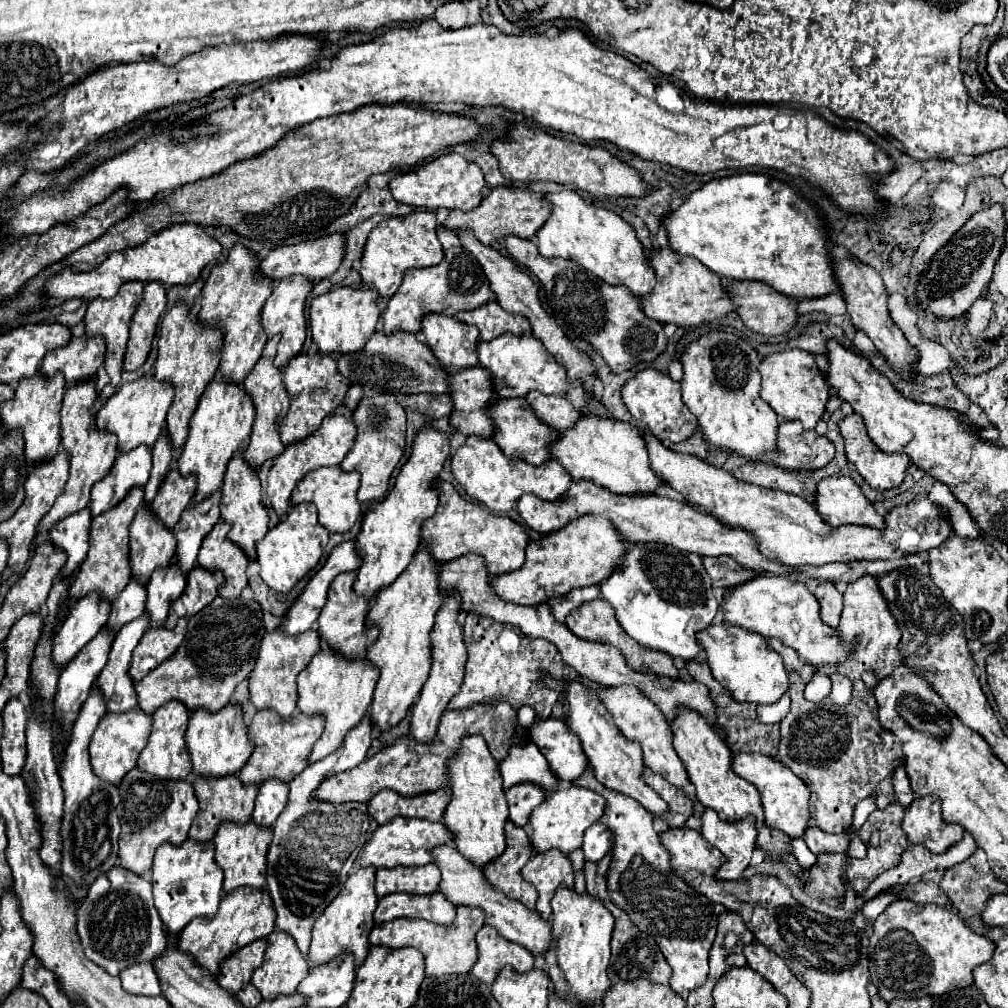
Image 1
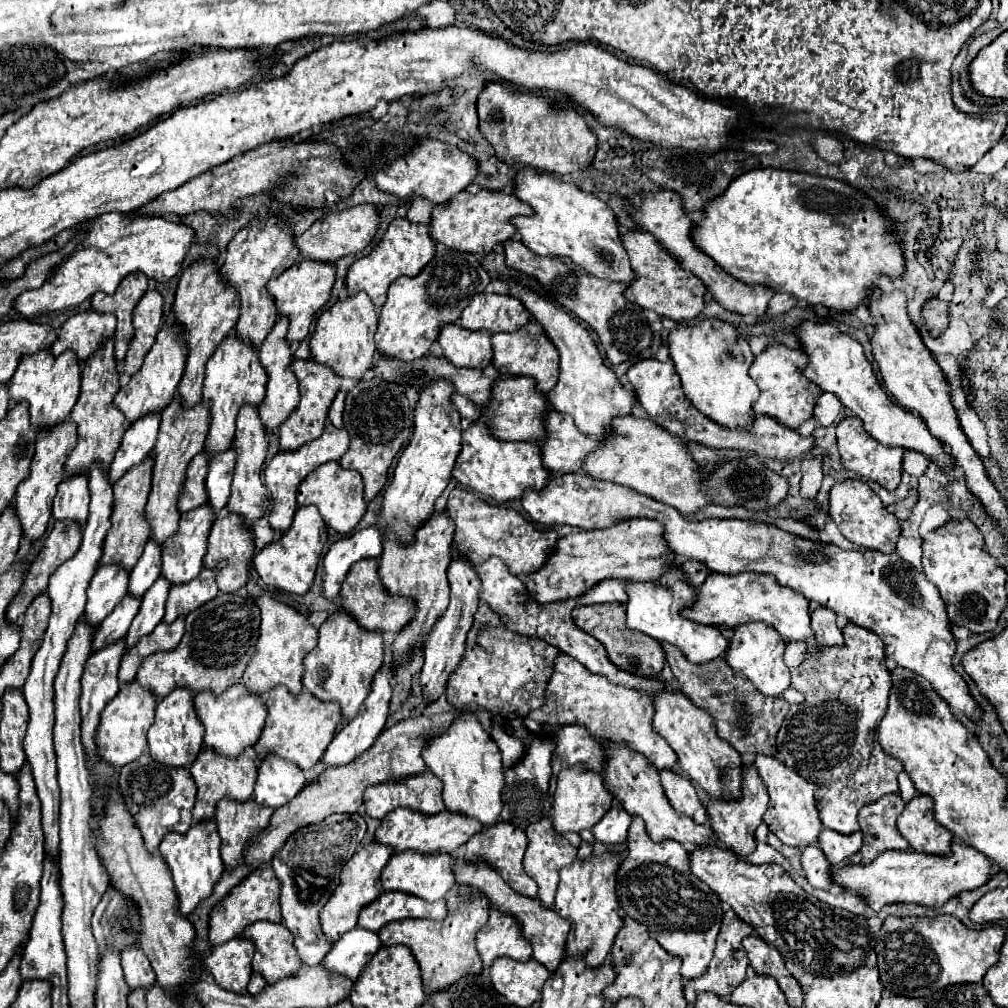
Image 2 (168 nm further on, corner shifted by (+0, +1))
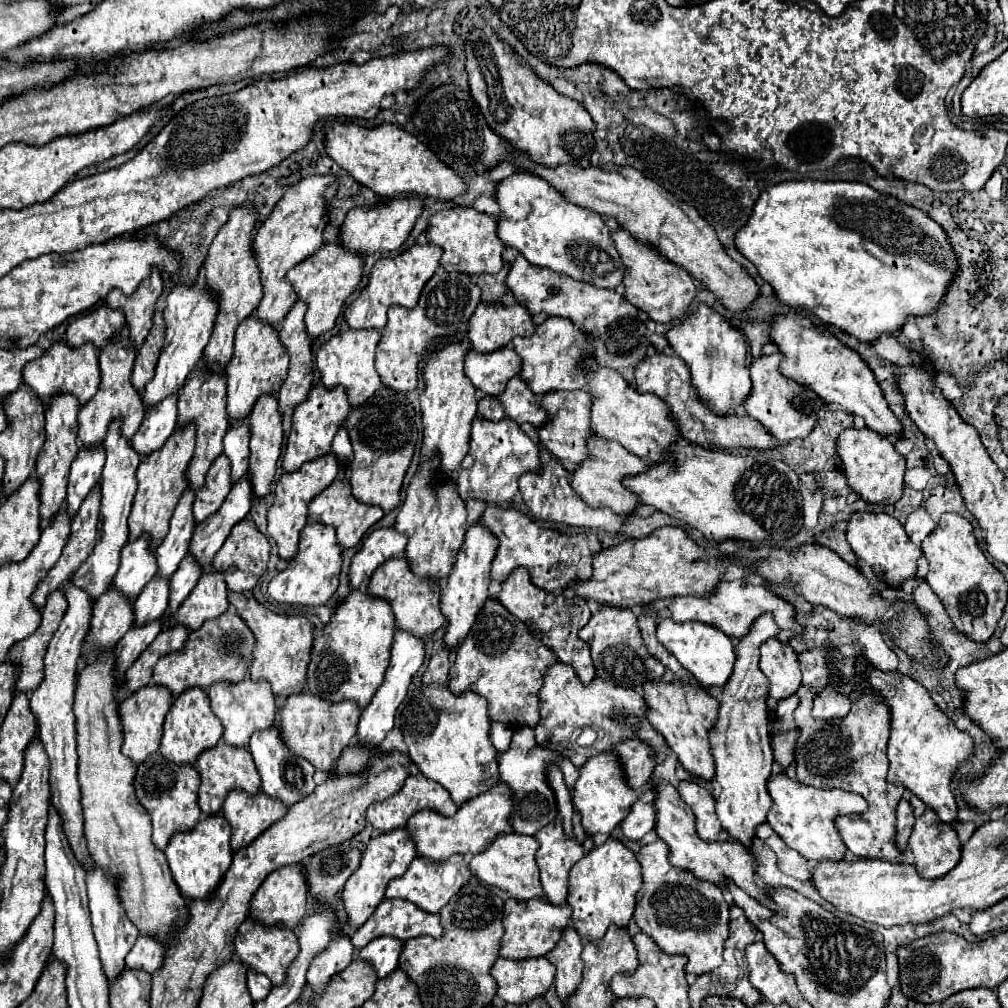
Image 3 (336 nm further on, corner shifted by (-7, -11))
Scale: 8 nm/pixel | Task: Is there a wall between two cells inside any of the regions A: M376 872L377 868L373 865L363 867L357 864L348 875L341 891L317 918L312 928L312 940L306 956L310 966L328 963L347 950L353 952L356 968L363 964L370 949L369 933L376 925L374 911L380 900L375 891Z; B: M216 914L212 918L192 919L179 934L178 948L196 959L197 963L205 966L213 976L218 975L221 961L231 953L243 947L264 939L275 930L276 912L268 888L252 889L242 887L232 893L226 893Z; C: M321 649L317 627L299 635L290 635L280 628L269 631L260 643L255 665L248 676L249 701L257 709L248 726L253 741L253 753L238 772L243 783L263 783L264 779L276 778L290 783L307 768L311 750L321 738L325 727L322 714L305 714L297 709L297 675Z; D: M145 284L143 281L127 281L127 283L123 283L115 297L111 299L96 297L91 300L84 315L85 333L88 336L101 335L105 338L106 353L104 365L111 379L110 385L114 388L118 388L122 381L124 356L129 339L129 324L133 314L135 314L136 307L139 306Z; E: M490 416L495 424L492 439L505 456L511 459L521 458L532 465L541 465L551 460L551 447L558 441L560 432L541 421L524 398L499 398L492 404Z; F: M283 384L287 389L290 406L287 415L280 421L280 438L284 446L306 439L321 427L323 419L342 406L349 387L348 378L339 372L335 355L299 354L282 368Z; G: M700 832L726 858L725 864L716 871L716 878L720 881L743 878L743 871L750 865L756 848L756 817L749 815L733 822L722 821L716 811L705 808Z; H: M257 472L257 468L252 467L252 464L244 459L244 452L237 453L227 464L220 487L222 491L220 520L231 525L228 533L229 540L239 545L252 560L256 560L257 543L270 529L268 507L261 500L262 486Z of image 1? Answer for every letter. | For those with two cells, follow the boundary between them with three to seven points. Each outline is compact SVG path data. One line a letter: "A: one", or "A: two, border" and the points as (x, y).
A: one
B: one
C: two, border (296, 708), (286, 717), (281, 716), (271, 708), (257, 710)
D: one
E: one
F: one
G: one
H: one

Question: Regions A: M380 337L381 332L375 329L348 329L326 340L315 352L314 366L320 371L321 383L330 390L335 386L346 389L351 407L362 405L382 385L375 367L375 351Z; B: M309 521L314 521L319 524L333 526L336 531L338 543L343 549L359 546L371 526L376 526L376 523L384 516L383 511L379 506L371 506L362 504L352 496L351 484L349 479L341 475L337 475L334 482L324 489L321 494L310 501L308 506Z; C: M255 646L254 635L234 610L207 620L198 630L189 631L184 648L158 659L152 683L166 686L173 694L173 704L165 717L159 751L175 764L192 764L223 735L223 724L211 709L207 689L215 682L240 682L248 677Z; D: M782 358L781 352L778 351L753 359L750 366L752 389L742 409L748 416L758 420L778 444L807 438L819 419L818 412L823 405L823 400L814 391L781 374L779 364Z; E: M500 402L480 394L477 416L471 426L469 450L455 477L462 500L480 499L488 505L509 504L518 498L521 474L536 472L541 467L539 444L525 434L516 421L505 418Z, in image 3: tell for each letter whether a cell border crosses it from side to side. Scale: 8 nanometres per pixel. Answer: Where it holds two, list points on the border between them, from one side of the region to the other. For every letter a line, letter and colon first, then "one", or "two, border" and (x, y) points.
A: one
B: one
C: two, border (205, 690), (198, 685), (193, 685), (173, 699)
D: one
E: two, border (477, 415), (491, 421), (504, 418)

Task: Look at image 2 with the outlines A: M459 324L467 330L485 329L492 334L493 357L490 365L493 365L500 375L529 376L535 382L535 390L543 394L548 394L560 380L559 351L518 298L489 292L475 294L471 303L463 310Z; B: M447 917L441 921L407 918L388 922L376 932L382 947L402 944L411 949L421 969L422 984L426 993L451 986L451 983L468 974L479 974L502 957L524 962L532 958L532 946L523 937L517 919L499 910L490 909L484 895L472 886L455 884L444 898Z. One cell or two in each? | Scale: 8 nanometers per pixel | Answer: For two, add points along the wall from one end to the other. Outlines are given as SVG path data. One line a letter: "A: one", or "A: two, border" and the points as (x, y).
A: two, border (531, 318), (515, 331), (498, 331), (492, 334)
B: two, border (490, 909), (486, 922), (475, 934), (475, 949), (480, 957), (483, 968)

